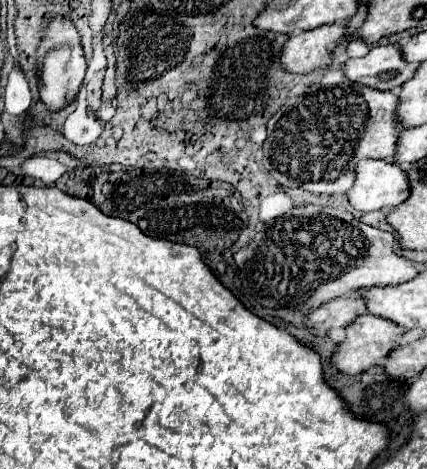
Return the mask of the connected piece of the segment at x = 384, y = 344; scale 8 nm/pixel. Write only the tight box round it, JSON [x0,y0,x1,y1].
[333,315,405,375]

